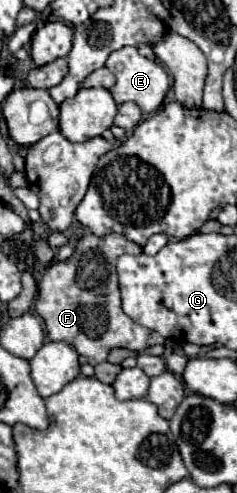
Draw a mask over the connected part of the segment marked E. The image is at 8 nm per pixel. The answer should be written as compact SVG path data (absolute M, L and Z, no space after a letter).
M124 46L124 48L120 48L108 56L106 68L116 76L116 84L110 90L116 104L136 102L144 114L152 114L162 106L164 96L170 88L170 76L166 74L162 64L140 56L134 46Z

